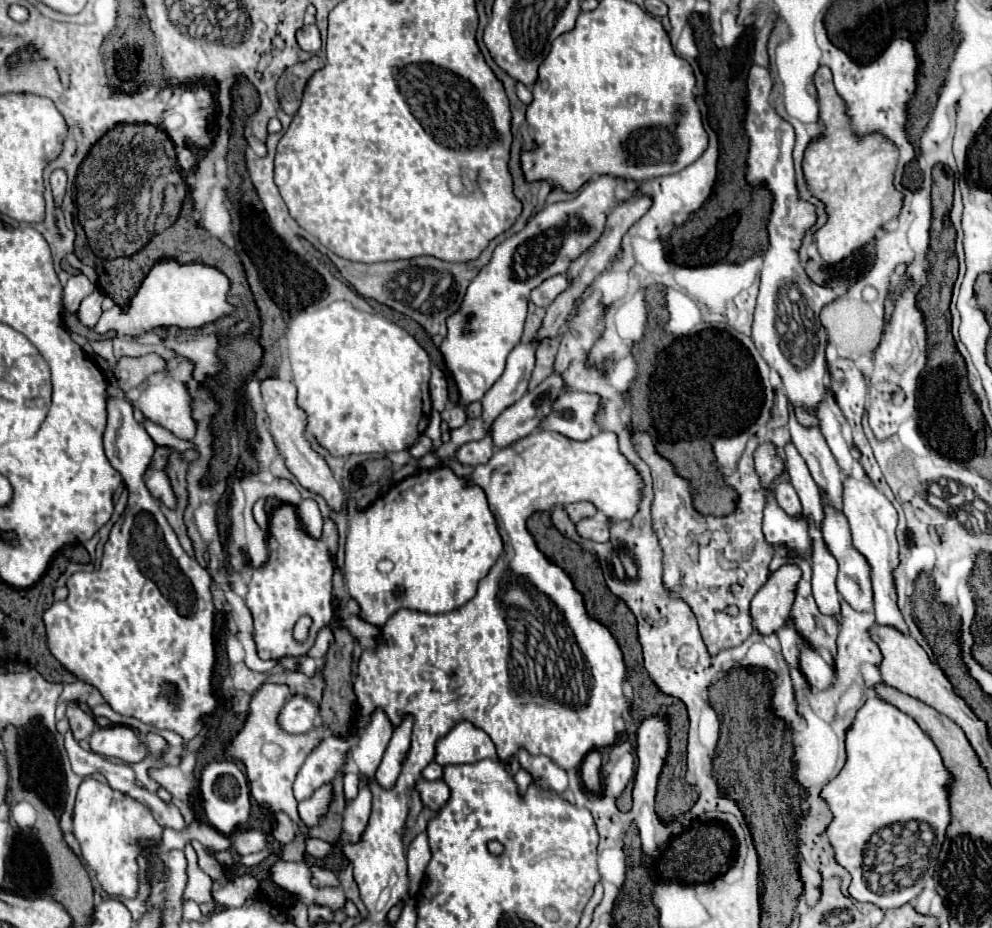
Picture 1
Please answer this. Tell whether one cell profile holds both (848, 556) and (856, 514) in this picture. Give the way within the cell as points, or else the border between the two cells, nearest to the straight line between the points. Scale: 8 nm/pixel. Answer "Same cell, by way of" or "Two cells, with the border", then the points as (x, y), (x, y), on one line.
Two cells, with the border (842, 511), (850, 524), (852, 543), (860, 552), (860, 555), (867, 559), (872, 588)

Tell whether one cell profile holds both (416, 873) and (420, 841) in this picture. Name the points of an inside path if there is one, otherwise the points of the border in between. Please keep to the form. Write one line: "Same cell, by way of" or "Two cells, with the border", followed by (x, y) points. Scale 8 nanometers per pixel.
Same cell, by way of (421, 857)

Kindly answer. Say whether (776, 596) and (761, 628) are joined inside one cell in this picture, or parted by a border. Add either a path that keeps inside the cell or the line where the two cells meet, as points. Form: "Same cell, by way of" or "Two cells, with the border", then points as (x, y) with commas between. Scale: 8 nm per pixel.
Same cell, by way of (771, 612)

